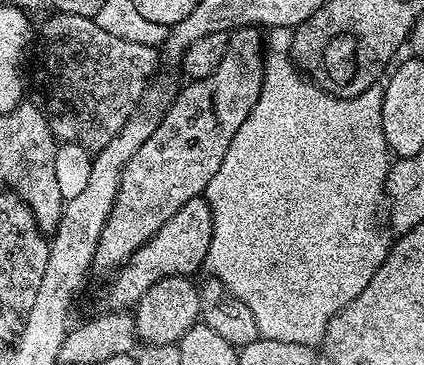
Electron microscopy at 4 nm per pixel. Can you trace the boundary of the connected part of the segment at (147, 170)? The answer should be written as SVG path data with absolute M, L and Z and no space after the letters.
M254 25L230 32L221 64L209 76L188 81L178 91L152 135L125 164L119 190L97 244L94 265L114 271L129 261L157 233L169 216L206 191L233 136L261 94L264 35Z

